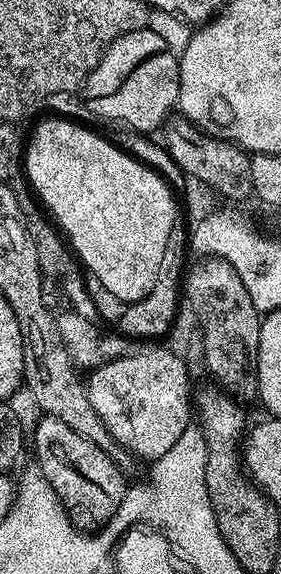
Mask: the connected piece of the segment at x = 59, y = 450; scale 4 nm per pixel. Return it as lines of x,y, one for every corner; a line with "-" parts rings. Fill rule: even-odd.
42,415
32,432
36,467
60,496
70,520
81,528
108,524
125,497
126,473
117,467
109,455
99,450
99,446
87,442
87,438
79,438
79,434
75,434
67,422
59,422
59,418

